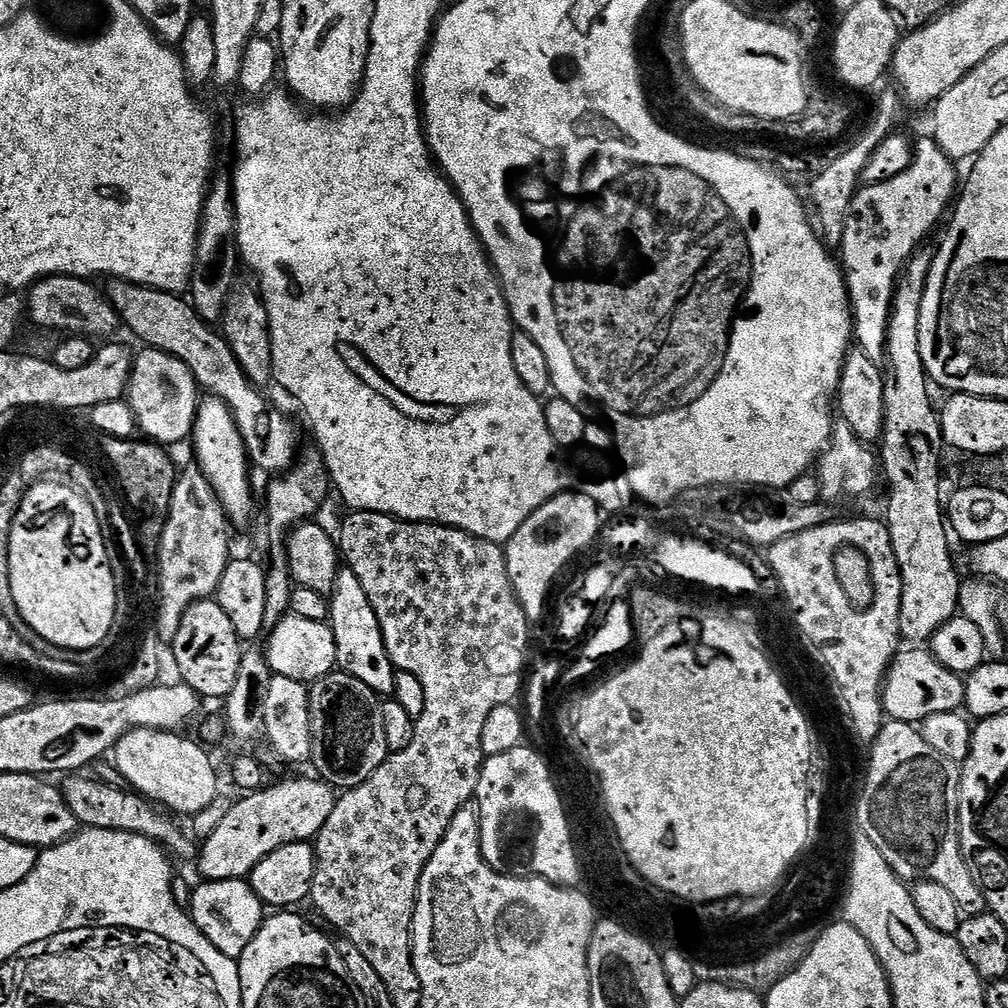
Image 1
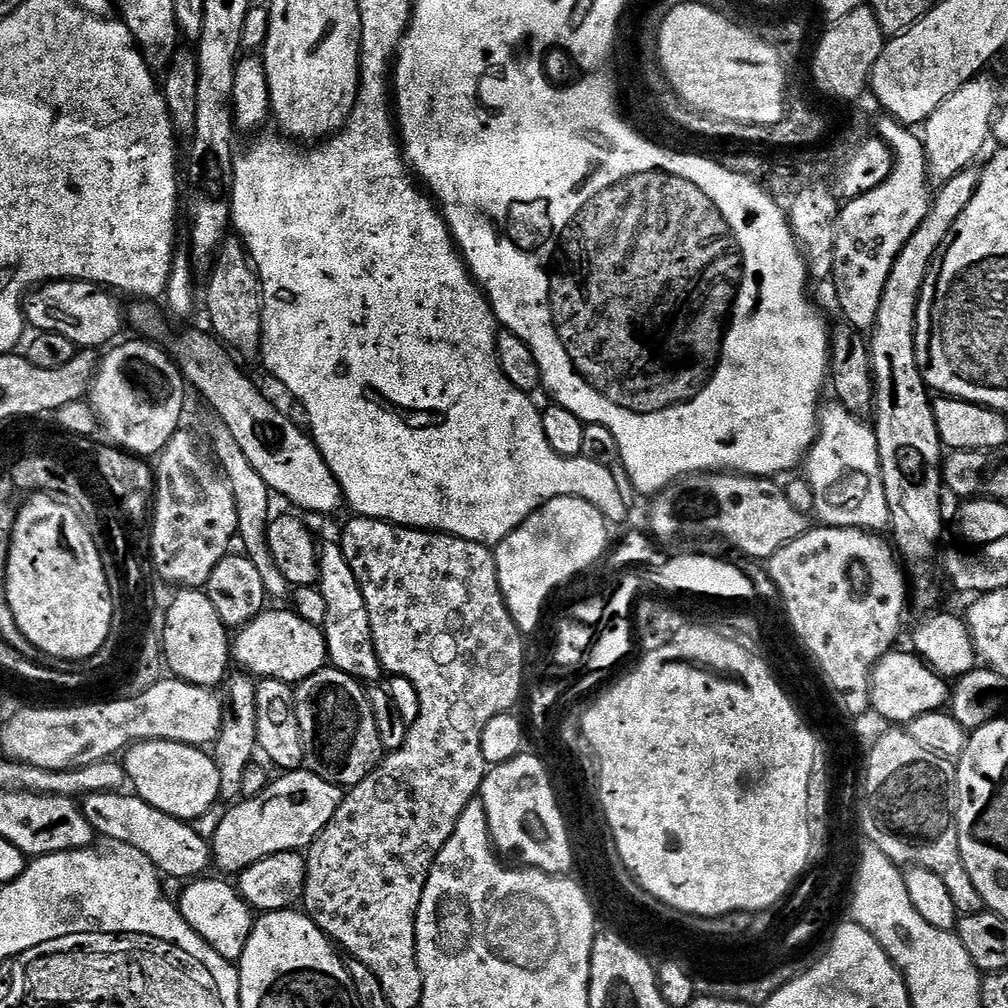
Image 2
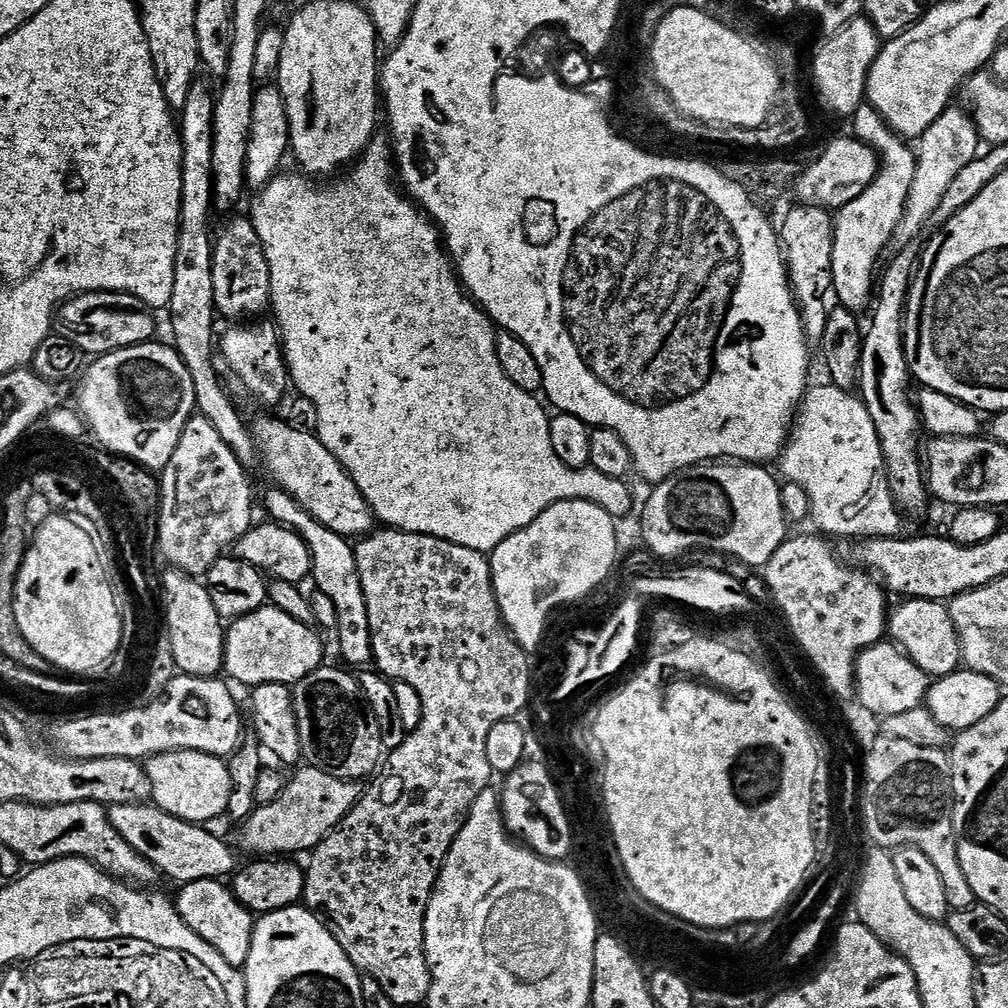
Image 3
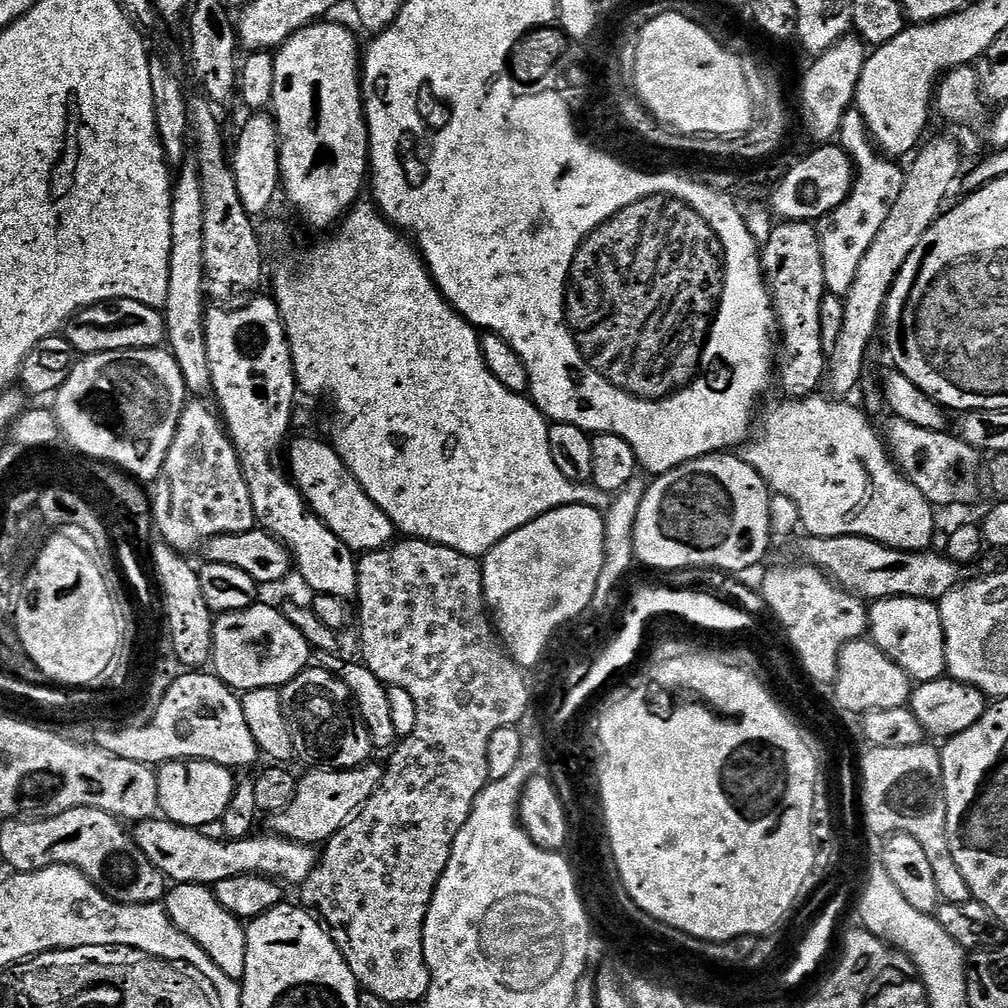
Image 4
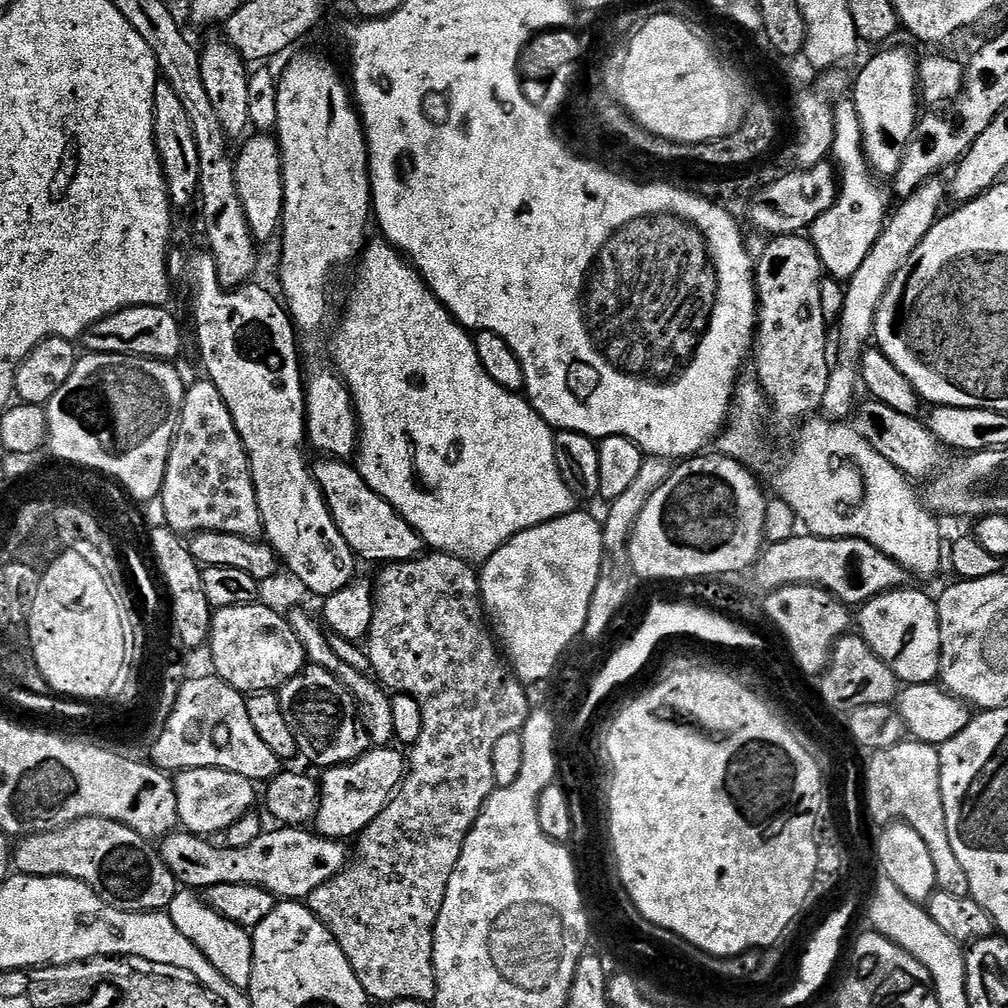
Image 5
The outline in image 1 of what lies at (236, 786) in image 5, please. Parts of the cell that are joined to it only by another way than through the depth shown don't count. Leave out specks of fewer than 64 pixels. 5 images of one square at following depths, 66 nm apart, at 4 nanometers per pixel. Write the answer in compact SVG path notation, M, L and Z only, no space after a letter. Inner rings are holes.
M135 728L116 743L114 767L120 771L125 781L129 780L127 783L135 791L149 801L163 806L169 813L185 812L186 815L192 816L195 812L204 812L216 800L216 768L212 765L211 758L203 752L205 749L193 740L187 740L184 734L160 732L156 728Z

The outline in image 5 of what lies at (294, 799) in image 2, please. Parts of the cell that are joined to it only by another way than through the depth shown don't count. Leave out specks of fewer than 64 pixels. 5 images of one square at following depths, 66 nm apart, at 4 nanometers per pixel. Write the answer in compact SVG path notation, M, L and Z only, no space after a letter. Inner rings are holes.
M369 747L364 755L349 764L339 764L337 768L323 773L324 781L319 781L320 805L316 810L314 828L326 839L343 842L351 841L360 835L384 807L396 795L406 775L406 760L395 752L395 747Z

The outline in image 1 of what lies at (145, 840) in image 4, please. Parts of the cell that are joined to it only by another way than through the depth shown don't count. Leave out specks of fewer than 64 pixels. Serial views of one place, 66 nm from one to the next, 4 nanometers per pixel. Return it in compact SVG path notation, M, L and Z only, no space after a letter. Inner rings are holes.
M88 774L65 775L64 784L62 783L64 797L76 816L77 825L86 828L109 828L119 832L141 832L143 836L151 836L153 840L163 845L173 857L191 854L191 838L172 821L175 819L171 815L153 806L135 790L129 790L120 784L107 784L92 774L84 775Z

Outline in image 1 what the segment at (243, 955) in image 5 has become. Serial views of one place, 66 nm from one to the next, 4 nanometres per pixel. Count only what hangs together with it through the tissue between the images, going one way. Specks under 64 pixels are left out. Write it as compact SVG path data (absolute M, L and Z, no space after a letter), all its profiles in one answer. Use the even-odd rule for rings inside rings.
M247 879L242 880L210 880L200 882L196 893L192 896L192 908L190 907L192 921L198 926L202 935L214 942L222 954L239 958L244 953L246 946L258 934L266 919L266 906L254 894L251 883Z

